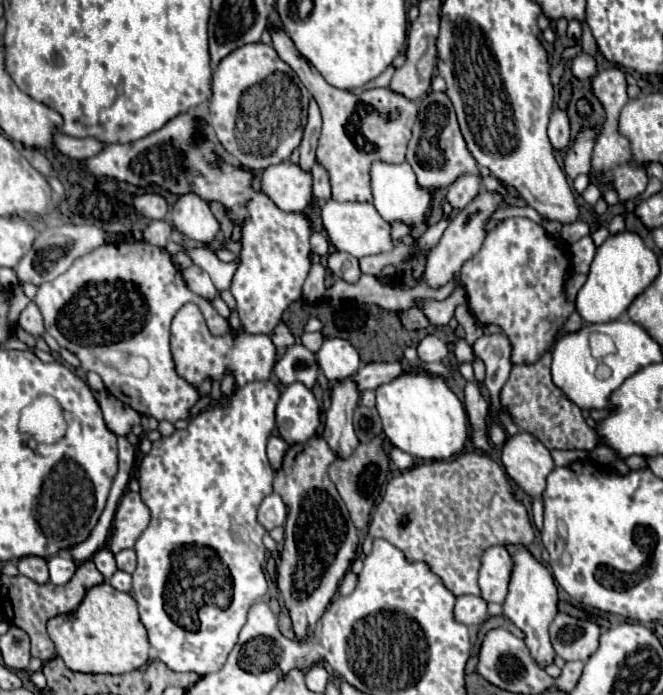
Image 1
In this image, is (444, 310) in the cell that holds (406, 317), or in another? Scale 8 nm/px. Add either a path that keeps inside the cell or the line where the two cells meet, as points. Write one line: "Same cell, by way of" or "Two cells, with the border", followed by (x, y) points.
Two cells, with the border (419, 304), (421, 312), (423, 312), (423, 314), (425, 314), (425, 316), (427, 317), (427, 320), (429, 320), (431, 328)

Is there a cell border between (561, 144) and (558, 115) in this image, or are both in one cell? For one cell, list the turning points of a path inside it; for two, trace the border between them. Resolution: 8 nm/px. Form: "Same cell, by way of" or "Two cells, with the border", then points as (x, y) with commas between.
Same cell, by way of (565, 134)

